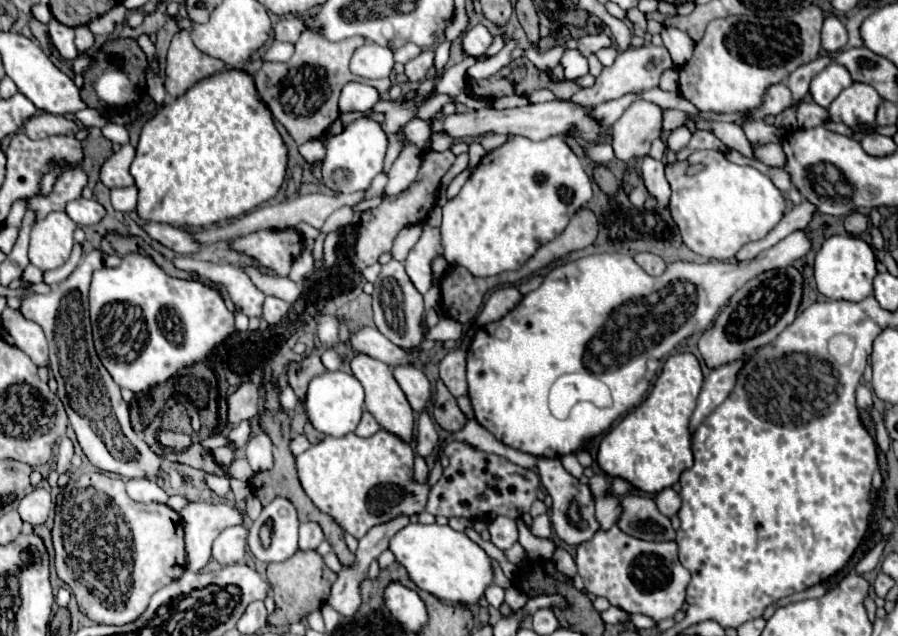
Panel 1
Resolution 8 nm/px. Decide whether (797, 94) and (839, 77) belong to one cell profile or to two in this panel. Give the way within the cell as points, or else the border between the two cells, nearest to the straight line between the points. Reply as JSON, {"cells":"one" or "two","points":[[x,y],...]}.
{"cells":"two","points":[[810,92],[812,79],[833,62]]}

